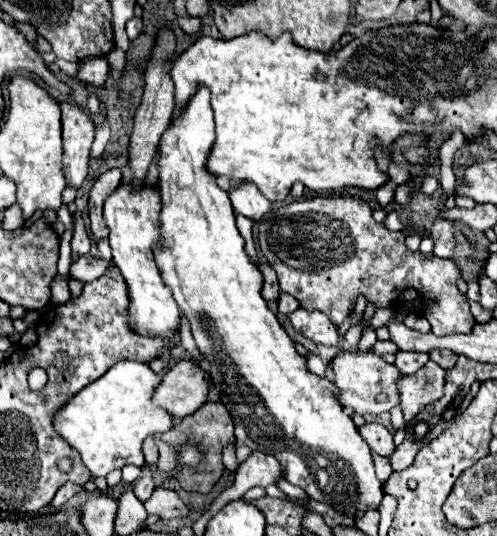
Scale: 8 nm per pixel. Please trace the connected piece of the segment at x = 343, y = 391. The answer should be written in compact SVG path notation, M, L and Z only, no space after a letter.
M346 351L340 353L338 359L330 363L330 367L336 373L336 387L340 389L340 403L344 407L354 409L360 415L380 415L400 405L400 391L396 381L402 377L402 373L396 369L396 365L388 365L382 357L372 353Z

